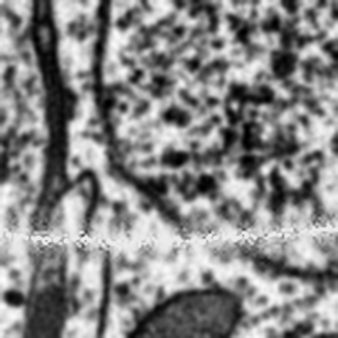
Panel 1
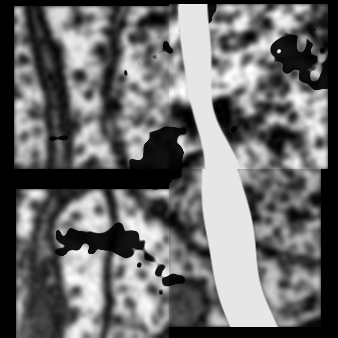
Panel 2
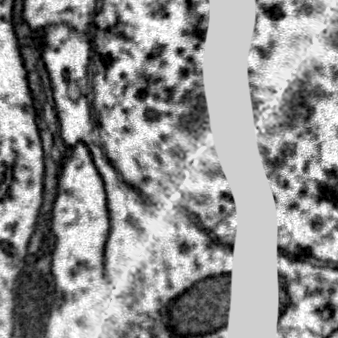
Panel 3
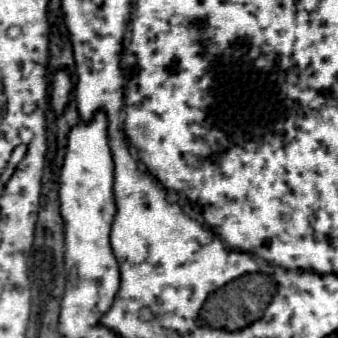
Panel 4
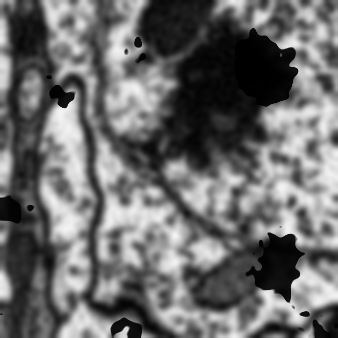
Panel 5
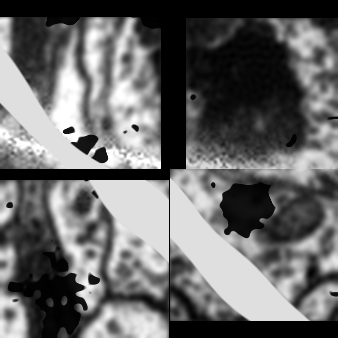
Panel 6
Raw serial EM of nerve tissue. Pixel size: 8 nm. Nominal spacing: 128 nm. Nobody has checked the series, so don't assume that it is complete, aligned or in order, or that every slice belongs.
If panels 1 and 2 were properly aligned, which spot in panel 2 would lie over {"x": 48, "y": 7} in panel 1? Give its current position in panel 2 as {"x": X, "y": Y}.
{"x": 46, "y": 17}

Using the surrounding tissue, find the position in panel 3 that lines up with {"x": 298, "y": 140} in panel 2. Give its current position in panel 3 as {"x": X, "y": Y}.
{"x": 316, "y": 131}

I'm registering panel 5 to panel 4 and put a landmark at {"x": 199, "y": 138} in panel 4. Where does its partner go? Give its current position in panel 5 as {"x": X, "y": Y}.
{"x": 172, "y": 126}

